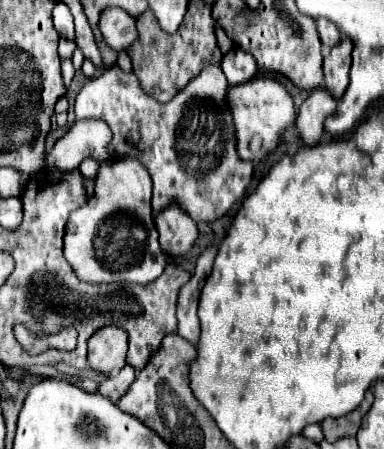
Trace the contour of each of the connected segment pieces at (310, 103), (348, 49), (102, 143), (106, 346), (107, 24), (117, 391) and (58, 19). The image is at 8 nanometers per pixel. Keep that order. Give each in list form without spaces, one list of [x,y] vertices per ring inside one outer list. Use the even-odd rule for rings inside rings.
[[[318,87],[316,91],[310,93],[310,97],[300,105],[296,119],[296,129],[302,145],[310,147],[322,139],[324,121],[330,113],[336,111],[336,105],[338,101],[324,87]]]
[[[342,35],[340,43],[334,45],[324,59],[324,85],[336,99],[340,99],[344,95],[344,89],[348,87],[350,55],[352,55],[352,39]]]
[[[76,121],[74,127],[60,141],[56,141],[52,153],[48,153],[48,169],[74,171],[88,157],[104,163],[112,157],[110,141],[112,131],[104,121]]]
[[[102,327],[88,341],[88,365],[98,373],[116,373],[126,365],[128,333],[120,327]]]
[[[108,7],[102,11],[98,29],[104,37],[104,43],[114,51],[122,51],[136,39],[136,21],[132,21],[128,13],[116,7]]]
[[[126,365],[120,373],[106,379],[104,383],[100,383],[100,393],[116,403],[128,391],[128,387],[132,385],[134,379],[136,379],[136,371],[130,365]]]
[[[58,1],[54,7],[54,27],[62,37],[74,39],[74,25],[72,25],[72,15],[68,13],[68,7]]]

